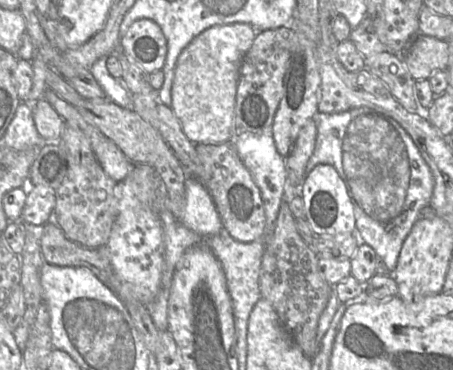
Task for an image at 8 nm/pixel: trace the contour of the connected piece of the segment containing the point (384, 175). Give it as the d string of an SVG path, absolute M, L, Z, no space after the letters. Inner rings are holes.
M359 107L338 113L319 113L316 115L316 123L316 145L314 152L311 155L306 166L306 176L318 164L330 164L337 170L346 185L349 197L354 206L356 231L359 237L359 242L371 246L380 260L386 265L389 272L393 272L406 237L409 235L414 224L421 218L421 210L431 202L435 180L429 165L423 158L420 150L416 146L411 136L407 133L407 131L394 118L373 108Z

